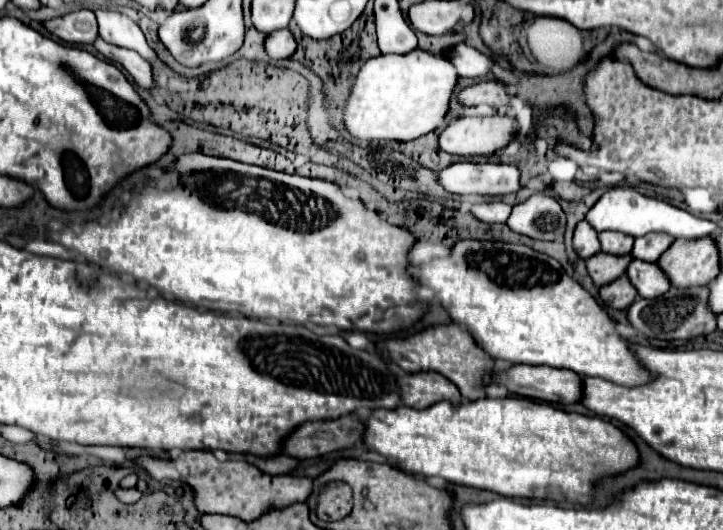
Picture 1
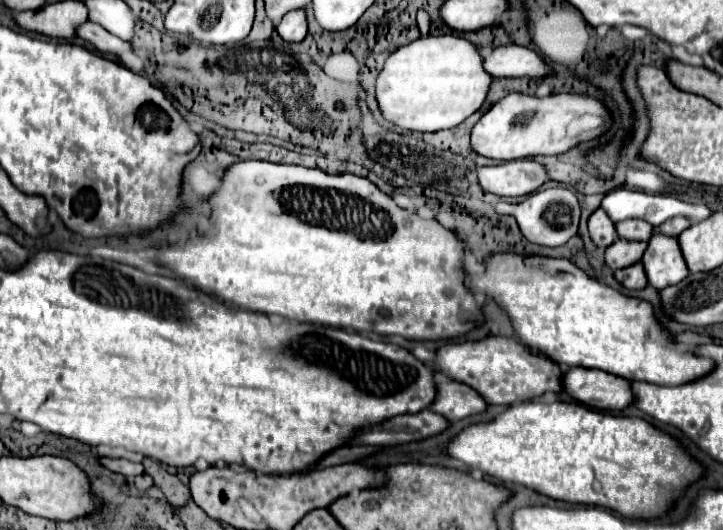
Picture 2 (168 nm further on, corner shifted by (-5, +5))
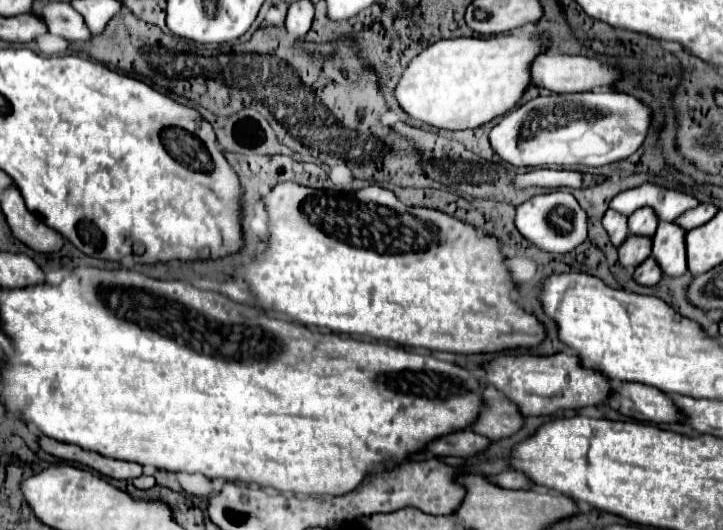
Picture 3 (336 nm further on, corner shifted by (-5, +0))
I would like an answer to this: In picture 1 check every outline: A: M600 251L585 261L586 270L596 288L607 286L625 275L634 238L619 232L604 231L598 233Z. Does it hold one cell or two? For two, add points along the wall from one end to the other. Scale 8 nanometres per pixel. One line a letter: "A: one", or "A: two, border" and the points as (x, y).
A: two, border (599, 251), (613, 255), (629, 254)

